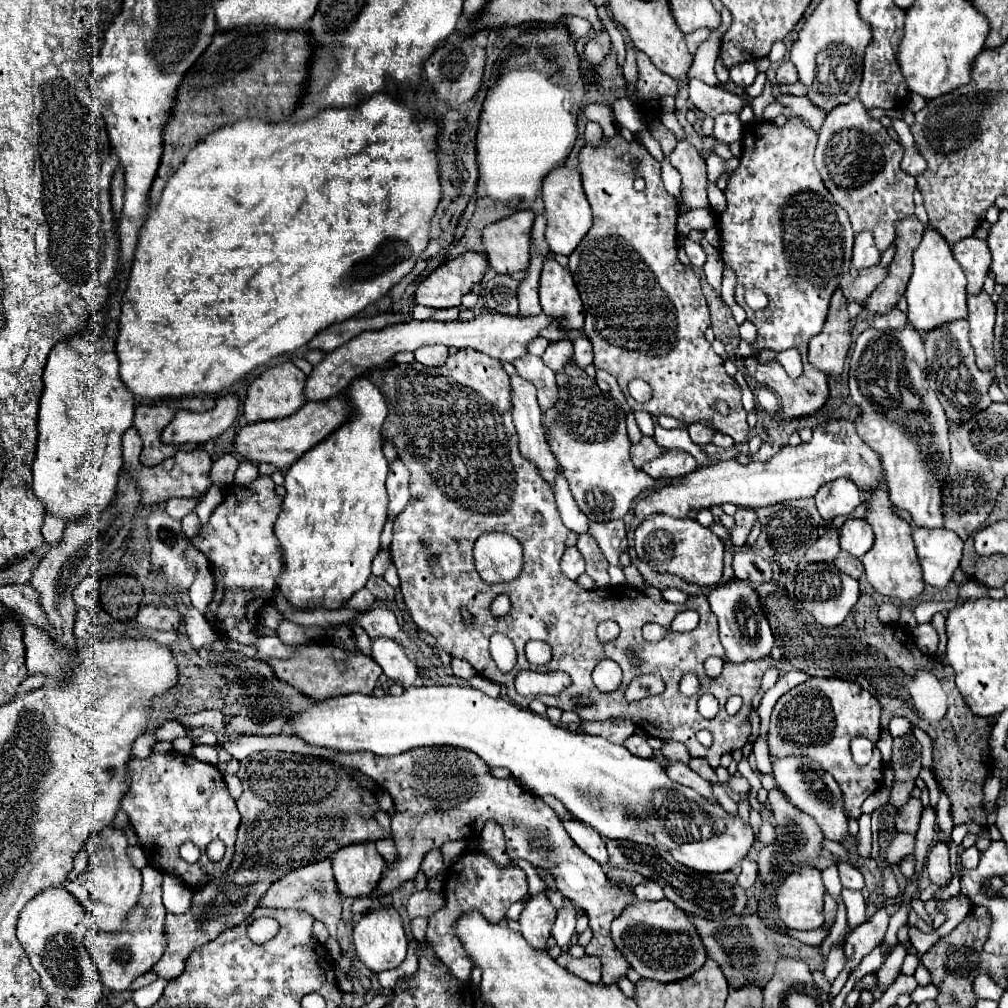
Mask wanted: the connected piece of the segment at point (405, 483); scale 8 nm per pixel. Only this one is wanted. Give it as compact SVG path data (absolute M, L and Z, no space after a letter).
M393 461L387 477L387 493L389 493L389 507L387 517L395 519L409 501L409 471L401 461Z

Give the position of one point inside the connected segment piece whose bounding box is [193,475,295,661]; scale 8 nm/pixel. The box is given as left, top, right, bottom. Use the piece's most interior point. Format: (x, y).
(238, 539)

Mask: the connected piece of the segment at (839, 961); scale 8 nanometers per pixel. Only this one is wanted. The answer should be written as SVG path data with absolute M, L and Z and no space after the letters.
M841 938L829 951L827 957L827 967L825 967L825 977L833 983L835 977L841 973L843 965L845 965L845 954L841 945L845 944L845 938Z

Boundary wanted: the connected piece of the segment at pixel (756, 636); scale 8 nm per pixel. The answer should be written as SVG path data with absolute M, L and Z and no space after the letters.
M731 579L719 587L715 587L709 595L711 611L719 619L719 631L721 631L721 643L727 651L727 657L731 661L745 661L745 659L759 659L771 653L771 647L775 643L771 627L761 611L761 601L757 591L741 579Z

